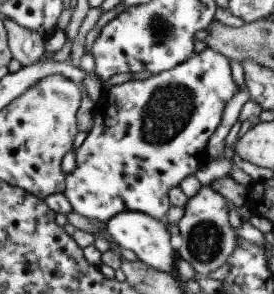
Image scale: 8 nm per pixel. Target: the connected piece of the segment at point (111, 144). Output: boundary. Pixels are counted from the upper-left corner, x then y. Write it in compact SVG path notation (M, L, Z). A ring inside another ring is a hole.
M206 47L172 69L141 81L131 79L104 91L93 104L92 127L74 150L75 167L65 173L61 194L70 203L72 212L102 223L123 211L139 211L157 220L164 217L171 206L168 190L178 186L186 175L196 172L204 161L206 141L220 123L224 105L237 91L228 61L224 55Z

